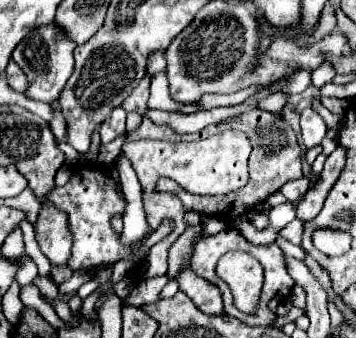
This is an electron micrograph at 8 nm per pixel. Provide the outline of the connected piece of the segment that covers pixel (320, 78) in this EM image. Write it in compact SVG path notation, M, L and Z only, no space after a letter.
M327 61L321 65L321 67L317 67L315 71L313 71L313 85L315 87L323 87L325 83L329 83L333 77L335 77L335 69L333 67L329 67L327 65Z

